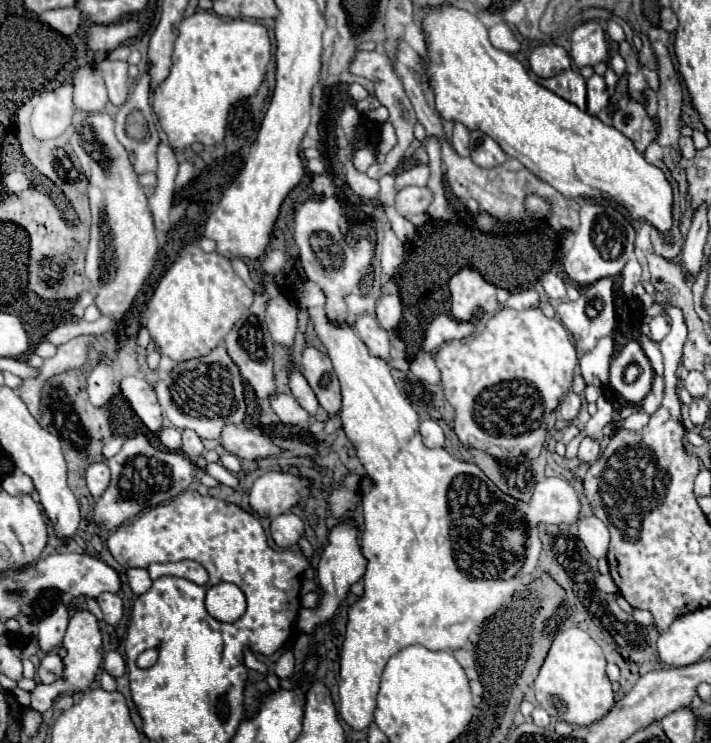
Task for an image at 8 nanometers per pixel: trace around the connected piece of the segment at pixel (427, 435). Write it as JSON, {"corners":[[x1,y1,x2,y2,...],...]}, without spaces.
{"corners":[[428,419,428,421,422,421,420,423,420,435,424,439,424,445,430,447,430,449,438,449,444,445,444,433,442,433,442,427]]}

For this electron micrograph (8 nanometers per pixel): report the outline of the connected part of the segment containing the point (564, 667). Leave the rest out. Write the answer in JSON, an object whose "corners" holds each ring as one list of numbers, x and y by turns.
{"corners":[[578,627,560,631,554,637,552,647,534,681,534,693,540,707,544,707,558,721,572,725,592,725,614,707,614,691,606,675,604,653,598,643]]}

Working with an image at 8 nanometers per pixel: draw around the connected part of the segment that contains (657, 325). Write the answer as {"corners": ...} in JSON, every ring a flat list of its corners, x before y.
{"corners":[[658,315,650,321,650,337,652,341,662,341,670,331,670,319,666,315]]}

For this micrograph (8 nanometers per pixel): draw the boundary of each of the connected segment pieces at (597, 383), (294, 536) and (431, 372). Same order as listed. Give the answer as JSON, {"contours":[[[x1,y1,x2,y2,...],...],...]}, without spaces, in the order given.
{"contours":[[[604,337,598,341,598,345,580,357,580,375,586,385,594,387,608,387,608,367,614,353,614,341,612,337]],[[284,513,272,519,270,535,278,547,294,547,298,539,304,535,304,523,294,513]],[[418,353,418,357,410,363,410,371,422,381,430,385,440,385,440,373,436,363,428,353]]]}

